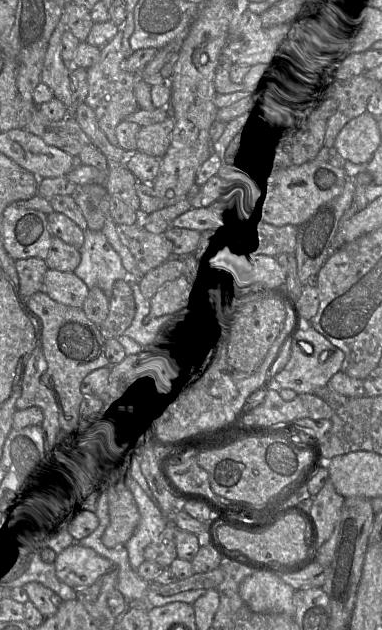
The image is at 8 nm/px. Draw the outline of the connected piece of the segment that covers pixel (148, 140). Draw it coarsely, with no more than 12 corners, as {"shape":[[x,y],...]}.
{"shape":[[175,118],[141,127],[137,151],[163,157]]}

